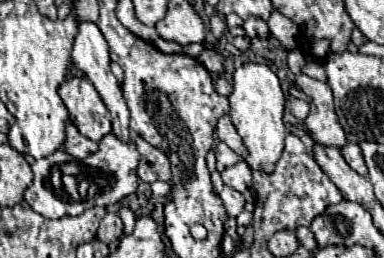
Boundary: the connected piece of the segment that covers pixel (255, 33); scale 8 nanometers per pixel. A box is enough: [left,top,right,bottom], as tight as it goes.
[243,17,269,37]

